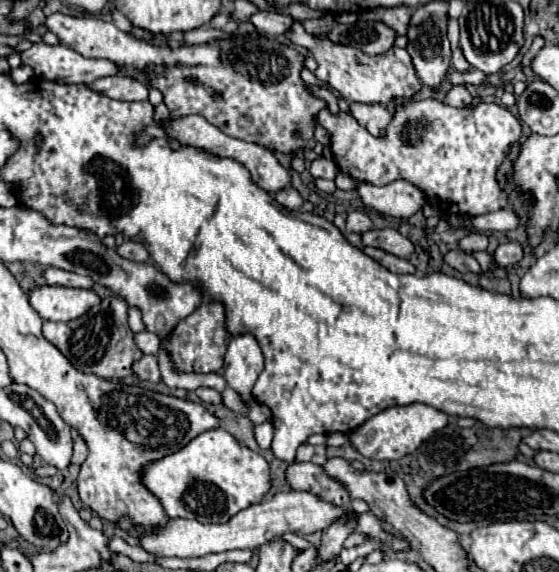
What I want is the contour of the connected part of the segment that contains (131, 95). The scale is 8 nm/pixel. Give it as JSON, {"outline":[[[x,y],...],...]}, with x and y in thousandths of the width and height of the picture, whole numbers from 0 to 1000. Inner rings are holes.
{"outline":[[[224,129],[177,136],[163,147],[163,157],[220,178],[256,178],[267,168],[267,154],[256,140],[245,140]]]}

